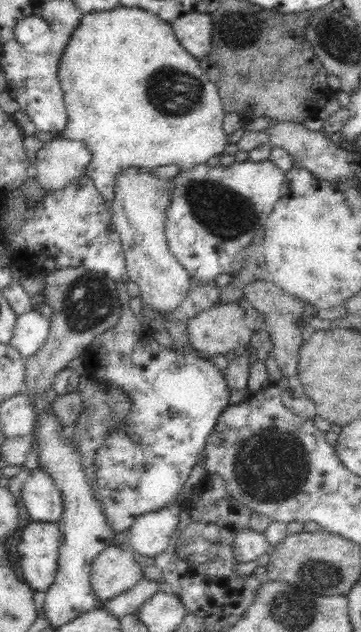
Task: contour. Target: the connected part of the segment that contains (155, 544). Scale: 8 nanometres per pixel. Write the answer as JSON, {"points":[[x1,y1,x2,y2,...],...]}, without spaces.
{"points":[[173,503,137,517,128,529,130,549,146,559,167,550,177,527,180,509,179,504]]}

